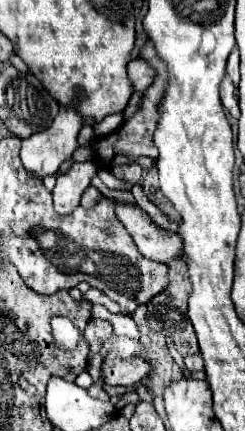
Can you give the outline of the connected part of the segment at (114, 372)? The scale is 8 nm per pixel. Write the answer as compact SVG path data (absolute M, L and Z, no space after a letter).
M109 354L101 364L101 378L109 386L133 386L141 382L149 374L149 370L149 362L141 358L117 360L117 356Z

